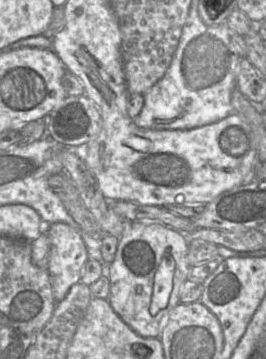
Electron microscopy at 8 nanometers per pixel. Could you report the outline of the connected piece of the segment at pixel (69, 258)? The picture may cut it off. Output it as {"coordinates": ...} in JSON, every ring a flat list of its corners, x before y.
{"coordinates":[[66,223,49,224,46,234,50,240,47,271,57,303,65,298,74,284,81,281,88,253,80,233]]}

